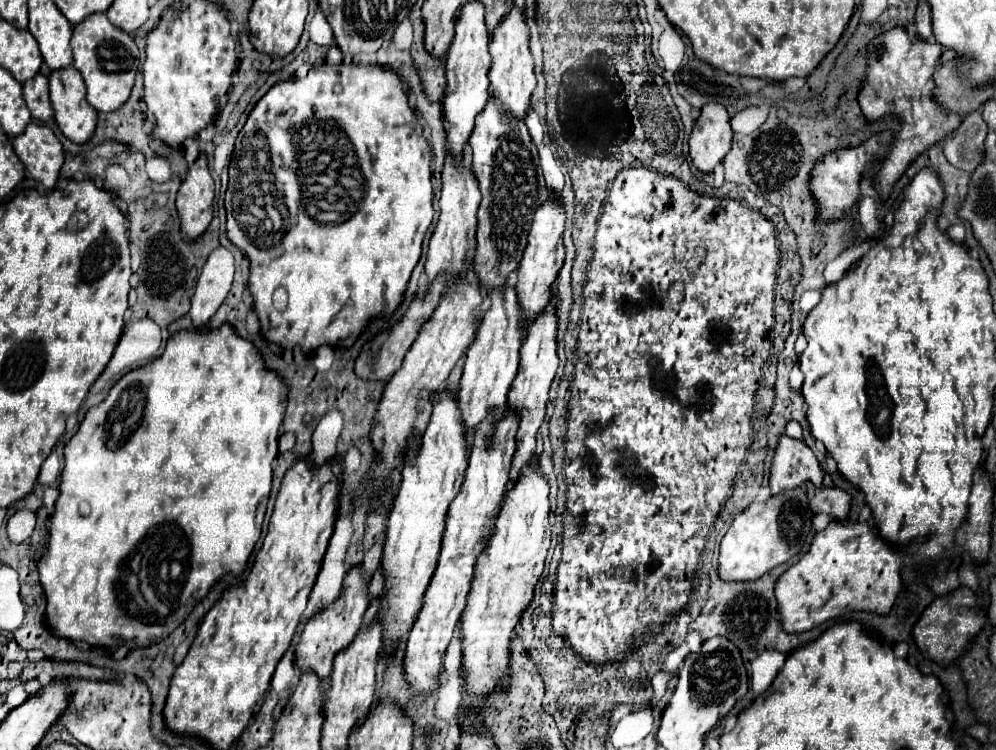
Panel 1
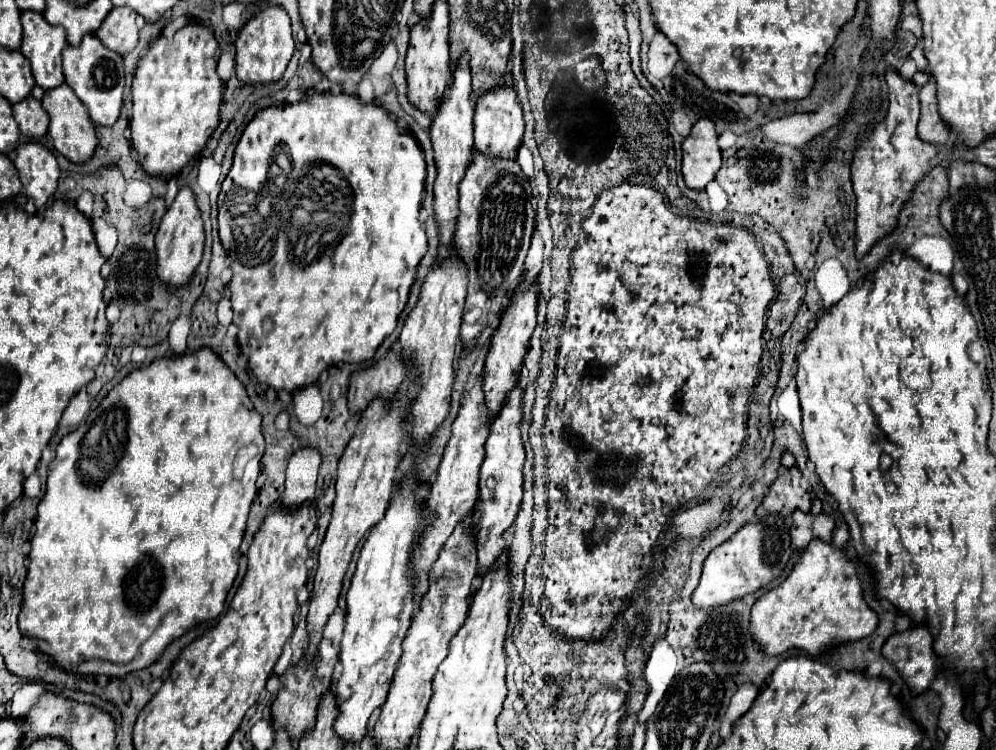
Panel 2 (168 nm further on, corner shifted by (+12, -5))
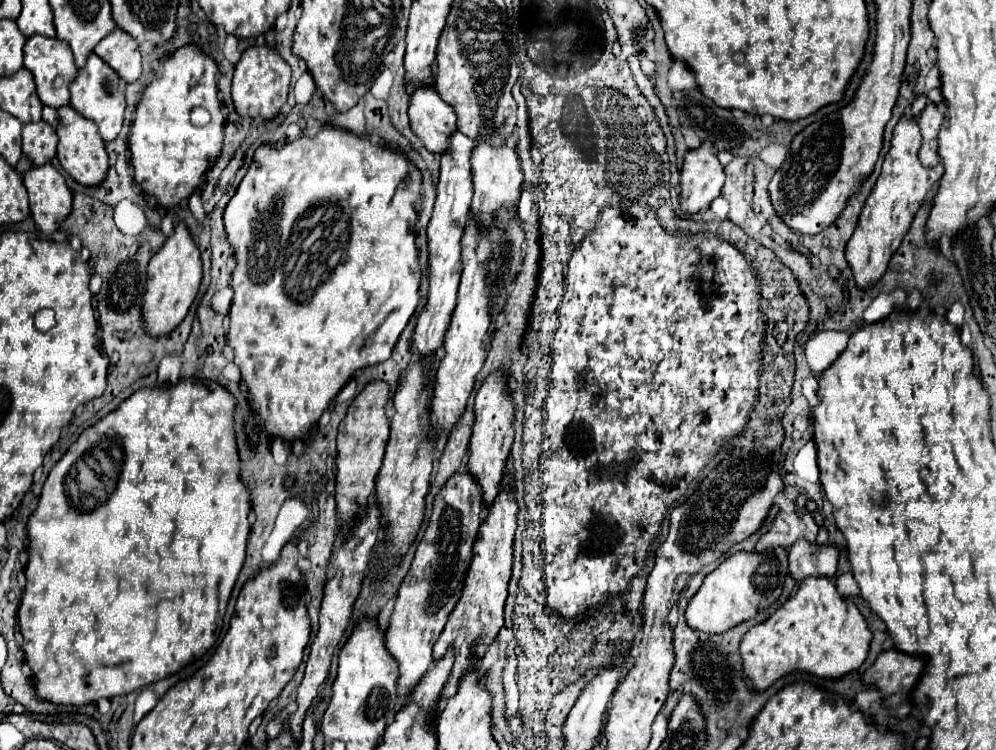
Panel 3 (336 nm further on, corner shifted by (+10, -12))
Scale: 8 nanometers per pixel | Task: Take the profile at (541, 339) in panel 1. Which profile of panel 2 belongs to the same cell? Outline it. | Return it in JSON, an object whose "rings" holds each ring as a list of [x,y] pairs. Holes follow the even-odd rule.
{"rings":[[[516,383],[516,387],[506,395],[500,413],[494,417],[490,425],[490,437],[486,441],[486,457],[480,471],[480,497],[476,501],[476,537],[480,537],[478,545],[478,565],[480,573],[490,569],[490,565],[504,553],[506,543],[502,533],[514,523],[520,501],[522,501],[522,465],[524,465],[524,443],[522,443],[522,407],[524,407],[524,387]]]}

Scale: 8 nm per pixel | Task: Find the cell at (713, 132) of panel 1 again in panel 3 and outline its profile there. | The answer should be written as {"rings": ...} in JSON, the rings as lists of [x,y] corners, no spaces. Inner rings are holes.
{"rings":[[[704,142],[698,150],[684,156],[680,170],[680,210],[696,214],[706,210],[724,186],[724,170],[714,156],[712,144]]]}

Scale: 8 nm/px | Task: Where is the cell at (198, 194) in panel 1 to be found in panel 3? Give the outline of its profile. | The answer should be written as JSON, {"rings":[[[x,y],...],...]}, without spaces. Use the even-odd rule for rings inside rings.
{"rings":[[[178,224],[174,234],[164,242],[160,252],[148,264],[146,294],[142,298],[142,328],[150,336],[166,336],[172,332],[188,314],[202,280],[200,250],[192,242],[184,224]]]}

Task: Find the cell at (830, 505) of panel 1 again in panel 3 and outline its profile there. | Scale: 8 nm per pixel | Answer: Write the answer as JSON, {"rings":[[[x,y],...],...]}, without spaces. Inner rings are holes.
{"rings":[[[798,540],[788,552],[790,574],[796,582],[810,576],[834,578],[838,568],[838,550],[834,546],[814,546],[806,540]]]}

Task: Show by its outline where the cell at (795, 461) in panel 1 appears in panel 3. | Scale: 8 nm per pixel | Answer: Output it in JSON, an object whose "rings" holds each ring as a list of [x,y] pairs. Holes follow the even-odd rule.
{"rings":[[[802,510],[800,514],[792,512],[780,512],[772,524],[772,528],[760,536],[754,552],[764,552],[768,548],[788,548],[792,546],[796,540],[806,538],[808,542],[814,542],[818,534],[818,526],[814,522],[814,518]]]}

